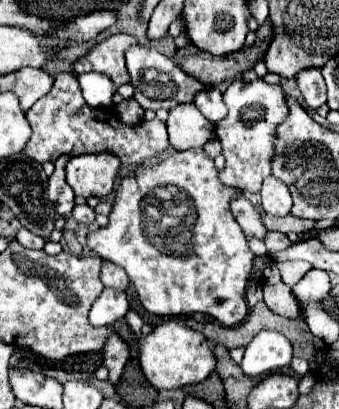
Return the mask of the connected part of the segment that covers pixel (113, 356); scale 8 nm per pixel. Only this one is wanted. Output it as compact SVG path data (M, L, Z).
M113 332L103 346L103 366L109 368L109 382L113 386L119 382L127 358L129 358L127 344Z

